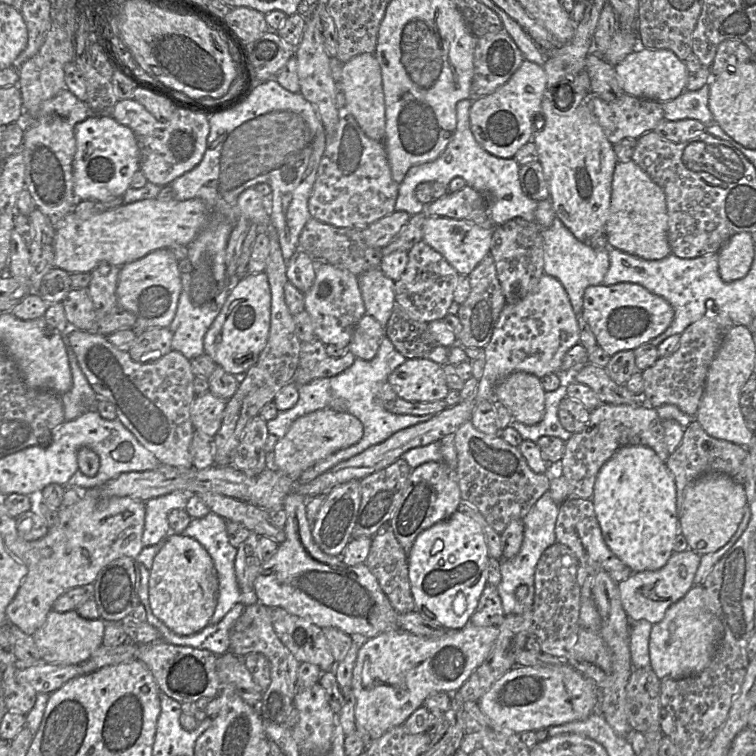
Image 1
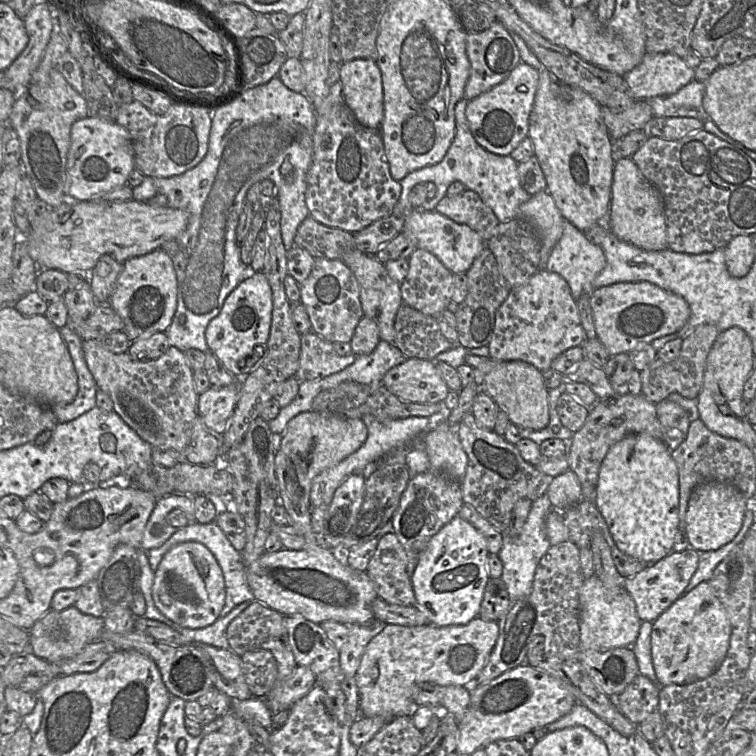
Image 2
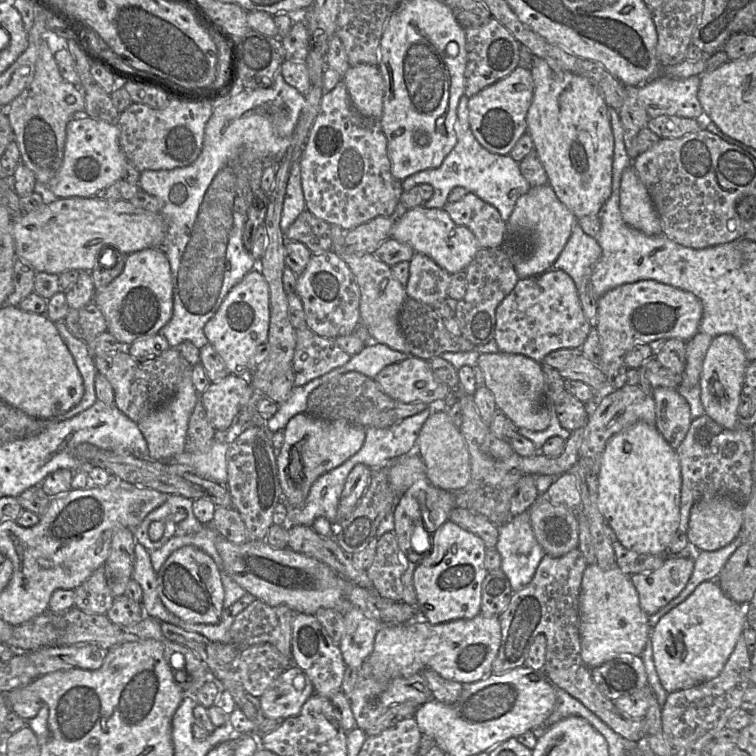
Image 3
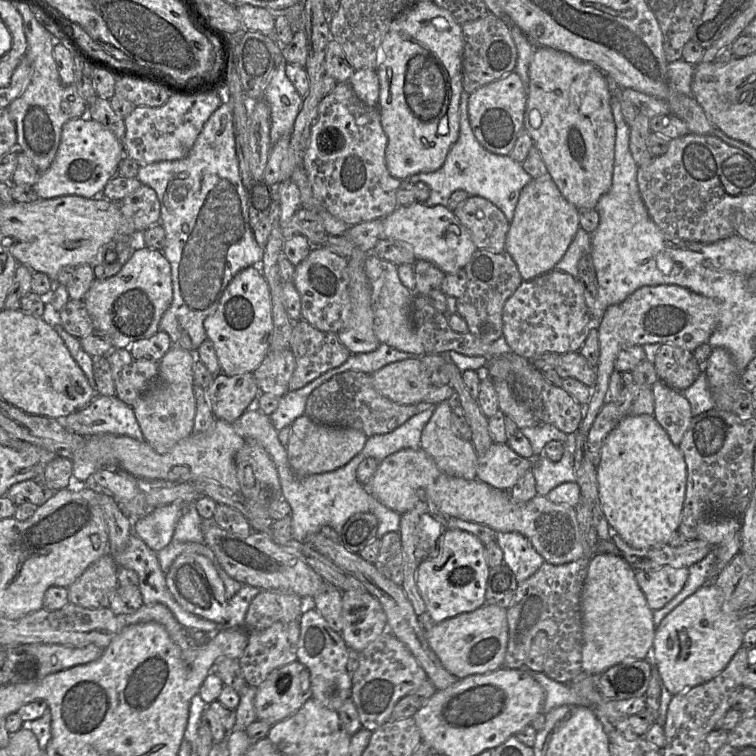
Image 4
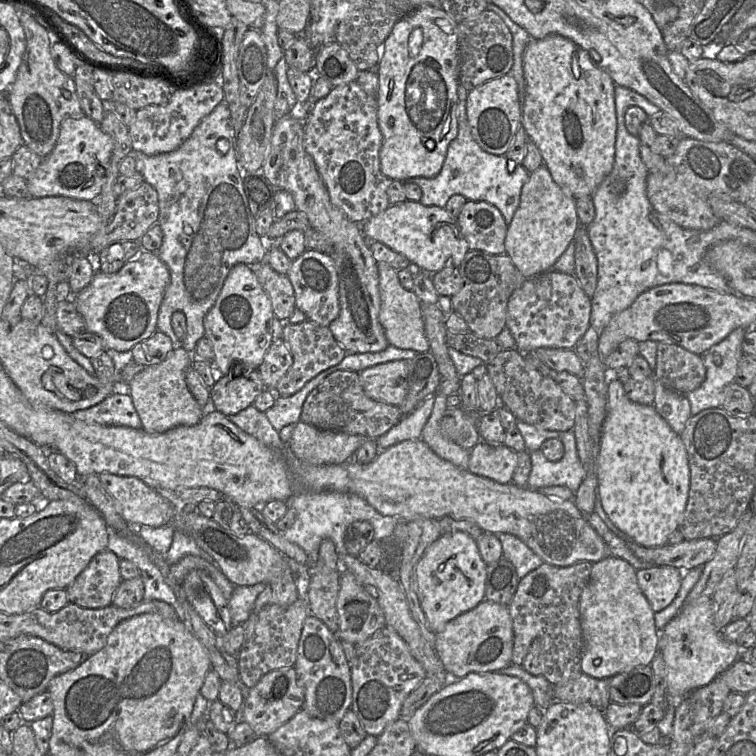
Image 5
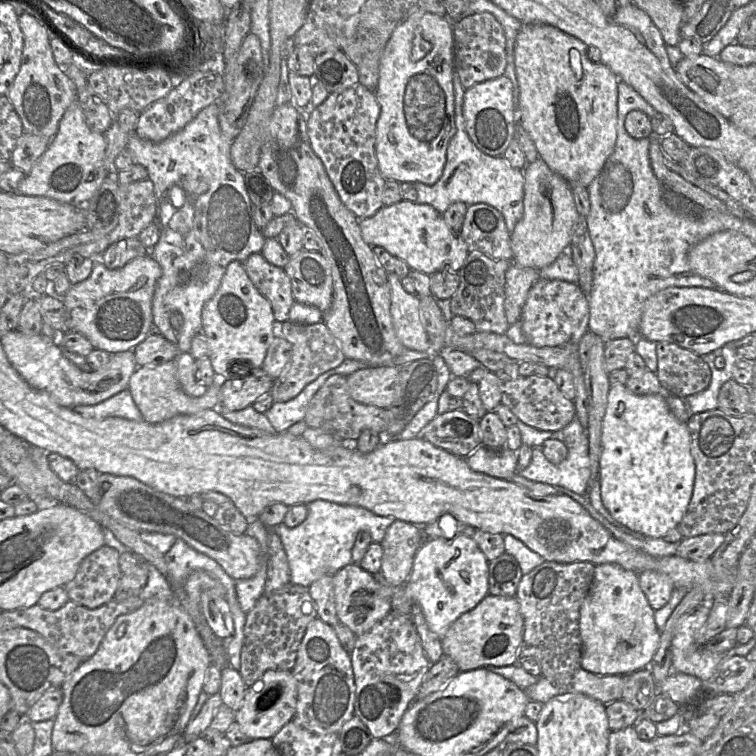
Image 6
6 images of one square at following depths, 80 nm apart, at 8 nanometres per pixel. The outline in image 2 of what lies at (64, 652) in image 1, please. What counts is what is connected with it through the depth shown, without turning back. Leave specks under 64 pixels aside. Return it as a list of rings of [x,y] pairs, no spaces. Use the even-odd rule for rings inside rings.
[[[75,606],[57,612],[49,610],[29,630],[33,654],[50,663],[69,659],[89,643],[98,640],[103,632],[104,619],[81,613]]]

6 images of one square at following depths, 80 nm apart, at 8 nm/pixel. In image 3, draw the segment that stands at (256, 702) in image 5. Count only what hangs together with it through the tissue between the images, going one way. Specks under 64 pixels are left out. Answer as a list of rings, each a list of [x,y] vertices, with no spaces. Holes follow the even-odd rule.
[[[293,664],[266,689],[259,699],[265,718],[286,719],[297,715],[312,694],[314,694],[314,687],[310,678],[301,668]]]

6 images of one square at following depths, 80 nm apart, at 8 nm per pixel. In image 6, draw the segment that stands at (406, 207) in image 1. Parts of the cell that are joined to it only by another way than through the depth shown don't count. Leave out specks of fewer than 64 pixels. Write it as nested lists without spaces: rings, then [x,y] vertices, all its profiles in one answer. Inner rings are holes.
[[[462,90],[462,111],[455,108],[456,133],[449,142],[447,159],[440,179],[433,185],[415,182],[418,204],[428,204],[443,214],[455,202],[466,205],[485,203],[496,208],[504,217],[507,229],[511,233],[517,222],[522,218],[524,197],[523,169],[512,168],[503,156],[490,156],[479,150],[470,139],[463,116],[463,100],[465,90]]]

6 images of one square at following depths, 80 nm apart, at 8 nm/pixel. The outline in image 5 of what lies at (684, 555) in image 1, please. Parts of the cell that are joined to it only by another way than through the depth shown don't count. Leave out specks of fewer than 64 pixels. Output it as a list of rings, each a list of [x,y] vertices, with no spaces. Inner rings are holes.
[[[653,566],[636,571],[638,585],[652,610],[665,609],[676,597],[684,572],[673,566]]]

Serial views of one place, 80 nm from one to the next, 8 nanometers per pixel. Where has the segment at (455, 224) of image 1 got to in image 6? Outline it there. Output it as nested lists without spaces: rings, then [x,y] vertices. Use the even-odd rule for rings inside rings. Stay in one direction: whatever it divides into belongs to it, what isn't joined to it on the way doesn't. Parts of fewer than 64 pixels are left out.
[[[401,200],[384,206],[372,217],[359,220],[363,240],[371,247],[383,247],[411,269],[432,275],[438,271],[458,272],[469,251],[459,231],[450,228],[442,214],[428,204]]]

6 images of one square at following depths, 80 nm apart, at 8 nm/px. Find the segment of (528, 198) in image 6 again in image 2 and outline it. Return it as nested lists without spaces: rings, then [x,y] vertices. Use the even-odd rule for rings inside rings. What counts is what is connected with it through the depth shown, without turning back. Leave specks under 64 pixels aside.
[[[545,190],[523,202],[520,216],[537,228],[541,240],[539,270],[544,270],[550,253],[562,236],[564,218],[550,193]]]

